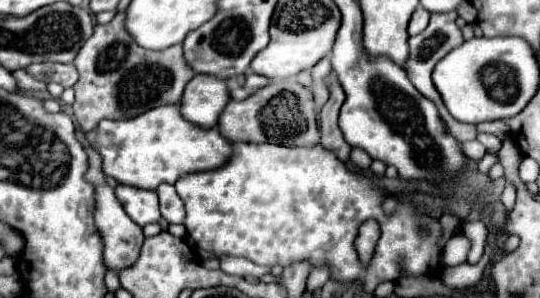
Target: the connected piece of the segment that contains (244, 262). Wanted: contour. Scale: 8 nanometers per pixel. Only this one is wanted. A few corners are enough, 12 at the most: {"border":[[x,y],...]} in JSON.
{"border":[[218,257],[230,275],[262,277],[270,267],[260,267],[242,257]]}

